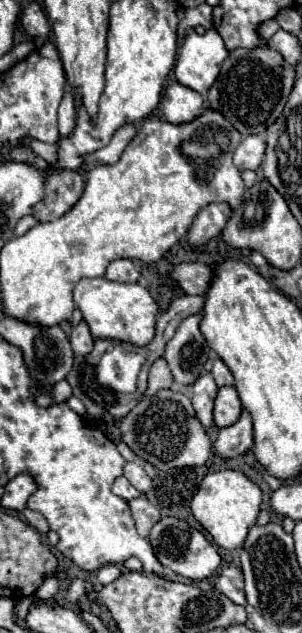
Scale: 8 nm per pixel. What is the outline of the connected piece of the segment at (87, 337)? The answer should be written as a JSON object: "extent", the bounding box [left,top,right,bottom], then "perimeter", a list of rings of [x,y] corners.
{"extent":[70,321,94,357],"perimeter":[[[82,321],[78,327],[72,329],[70,333],[70,343],[72,343],[72,351],[74,351],[74,357],[80,357],[80,355],[88,355],[94,347],[94,337],[90,335],[90,329],[88,325]]]}

